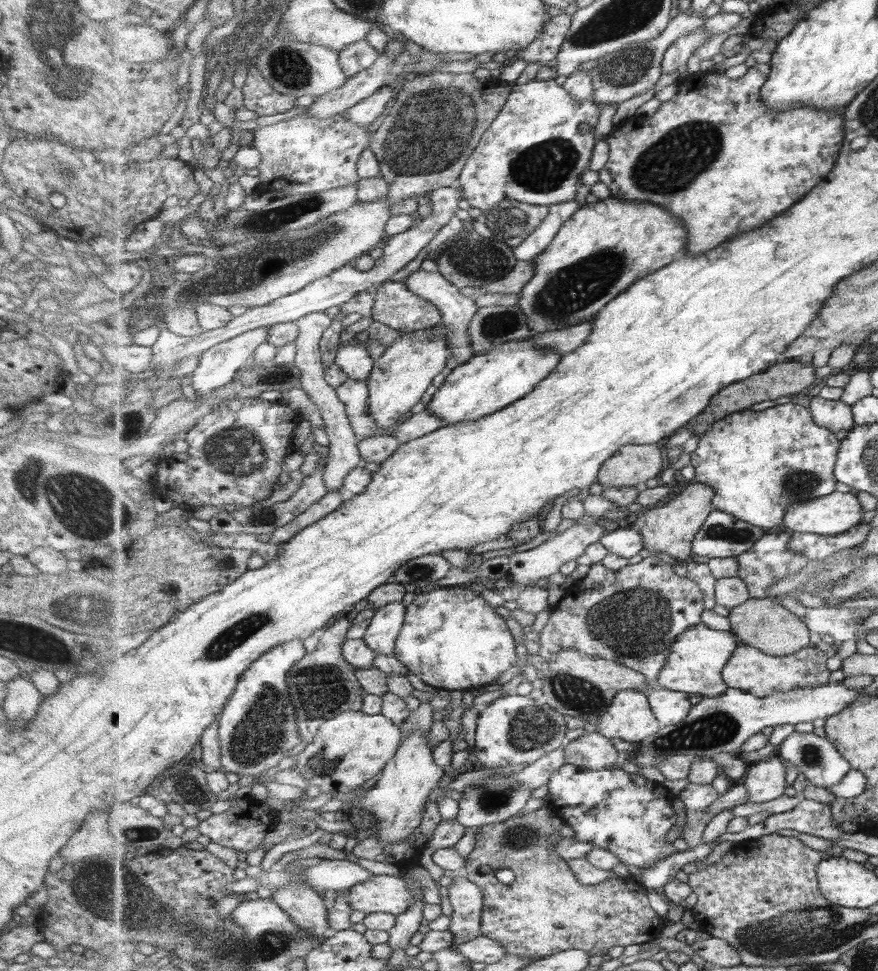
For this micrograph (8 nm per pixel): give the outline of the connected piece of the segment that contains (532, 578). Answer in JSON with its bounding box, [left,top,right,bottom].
[509,520,605,588]

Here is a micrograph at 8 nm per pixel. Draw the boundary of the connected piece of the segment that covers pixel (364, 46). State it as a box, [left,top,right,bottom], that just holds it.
[339,39,380,78]

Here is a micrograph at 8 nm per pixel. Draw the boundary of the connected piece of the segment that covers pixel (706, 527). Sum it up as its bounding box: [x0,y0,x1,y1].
[693,510,765,559]

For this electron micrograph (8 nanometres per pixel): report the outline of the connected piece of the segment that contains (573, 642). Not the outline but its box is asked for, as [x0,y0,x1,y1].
[539,555,706,688]

